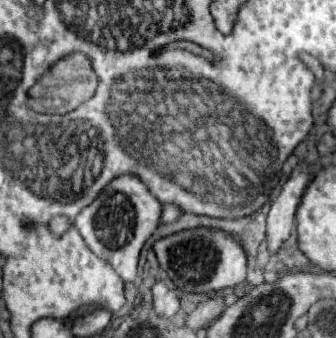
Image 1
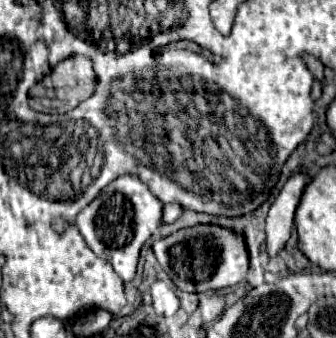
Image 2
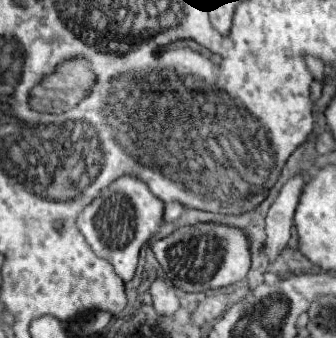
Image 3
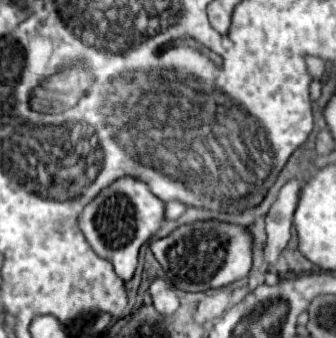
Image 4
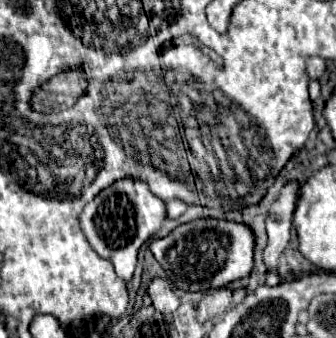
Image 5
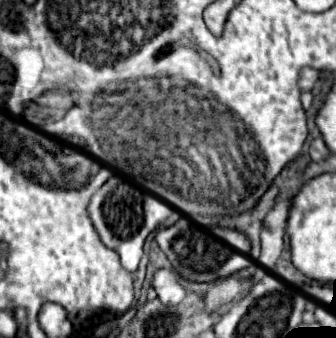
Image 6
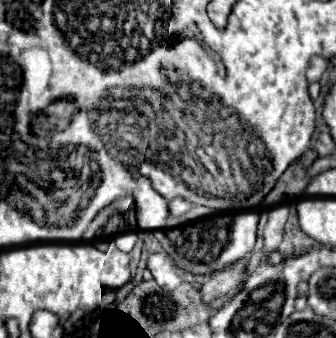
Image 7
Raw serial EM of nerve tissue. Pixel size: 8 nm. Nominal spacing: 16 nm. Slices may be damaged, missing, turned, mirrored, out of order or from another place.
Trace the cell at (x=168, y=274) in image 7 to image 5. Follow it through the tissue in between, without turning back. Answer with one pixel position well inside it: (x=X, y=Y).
(x=164, y=300)

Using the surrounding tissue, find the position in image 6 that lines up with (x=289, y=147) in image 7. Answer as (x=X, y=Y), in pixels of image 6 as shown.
(x=281, y=151)

